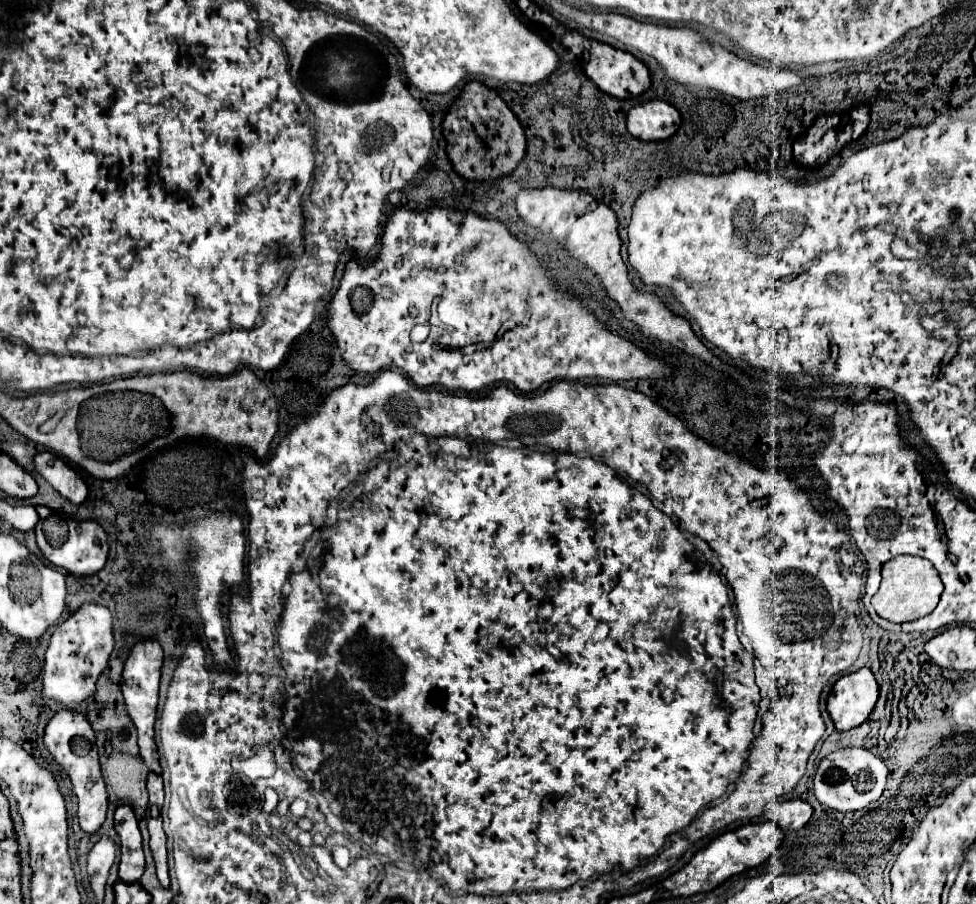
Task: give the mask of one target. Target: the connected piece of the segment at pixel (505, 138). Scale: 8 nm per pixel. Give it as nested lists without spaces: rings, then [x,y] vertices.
[[[471,80],[443,118],[447,154],[459,176],[469,180],[493,180],[511,174],[525,156],[525,134],[507,102],[491,88]]]

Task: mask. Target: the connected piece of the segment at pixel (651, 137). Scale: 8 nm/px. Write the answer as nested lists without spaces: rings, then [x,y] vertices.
[[[649,100],[637,104],[627,114],[627,130],[631,136],[655,142],[671,138],[681,124],[679,110],[663,100]]]

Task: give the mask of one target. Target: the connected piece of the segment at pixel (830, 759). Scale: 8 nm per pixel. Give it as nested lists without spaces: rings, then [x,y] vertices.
[[[855,746],[841,748],[821,760],[817,774],[813,778],[815,796],[821,804],[825,804],[833,810],[855,812],[855,810],[869,806],[871,802],[879,800],[879,796],[885,790],[887,774],[889,774],[887,766],[873,752],[869,752],[865,748],[855,748]]]

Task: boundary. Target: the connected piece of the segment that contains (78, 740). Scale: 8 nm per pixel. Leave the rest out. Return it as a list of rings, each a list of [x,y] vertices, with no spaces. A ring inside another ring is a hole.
[[[59,710],[49,720],[43,740],[45,740],[45,746],[51,752],[51,756],[59,762],[59,766],[69,774],[69,778],[73,782],[73,792],[77,794],[77,800],[79,800],[77,818],[79,818],[81,828],[89,834],[97,832],[101,828],[101,824],[105,822],[107,792],[105,792],[105,782],[103,782],[103,776],[101,776],[95,734],[93,734],[91,724],[87,722],[87,716],[83,712]]]

